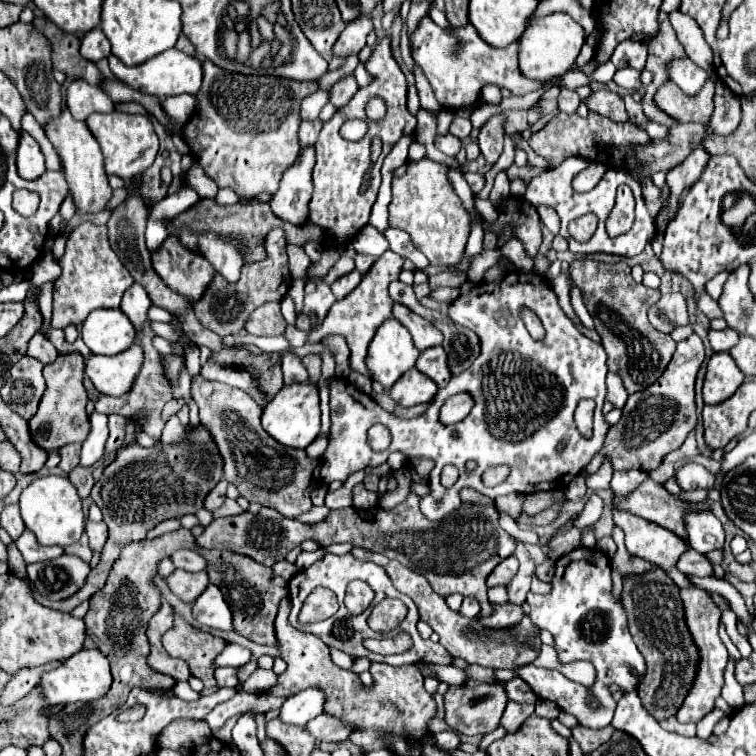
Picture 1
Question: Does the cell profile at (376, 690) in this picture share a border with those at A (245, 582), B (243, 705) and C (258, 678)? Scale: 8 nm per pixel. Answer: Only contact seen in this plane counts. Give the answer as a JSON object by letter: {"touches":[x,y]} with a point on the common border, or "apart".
{"A":{"touches":[275,618]},"B":{"touches":[277,694]},"C":{"touches":[276,685]}}

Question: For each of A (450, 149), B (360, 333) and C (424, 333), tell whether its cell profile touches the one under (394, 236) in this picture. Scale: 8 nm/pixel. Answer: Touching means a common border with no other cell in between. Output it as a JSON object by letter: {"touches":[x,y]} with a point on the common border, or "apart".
{"A":"apart","B":{"touches":[398,254]},"C":"apart"}

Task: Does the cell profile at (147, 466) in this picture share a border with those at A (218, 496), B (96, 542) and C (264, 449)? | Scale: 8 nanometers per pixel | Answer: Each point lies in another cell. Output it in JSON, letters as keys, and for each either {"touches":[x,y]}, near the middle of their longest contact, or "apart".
{"A":{"touches":[210,491]},"B":{"touches":[108,534]},"C":{"touches":[217,447]}}

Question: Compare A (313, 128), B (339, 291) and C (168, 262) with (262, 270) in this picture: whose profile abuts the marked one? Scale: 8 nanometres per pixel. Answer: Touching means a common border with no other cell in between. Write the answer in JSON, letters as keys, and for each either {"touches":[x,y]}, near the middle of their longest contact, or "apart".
{"A":"apart","B":"apart","C":{"touches":[206,289]}}

